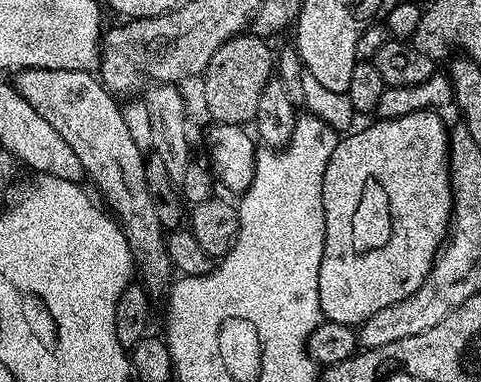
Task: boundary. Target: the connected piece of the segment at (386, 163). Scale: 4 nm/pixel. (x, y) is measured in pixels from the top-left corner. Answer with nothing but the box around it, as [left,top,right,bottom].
[320,110,452,327]

